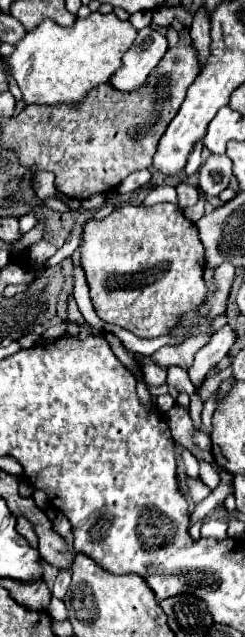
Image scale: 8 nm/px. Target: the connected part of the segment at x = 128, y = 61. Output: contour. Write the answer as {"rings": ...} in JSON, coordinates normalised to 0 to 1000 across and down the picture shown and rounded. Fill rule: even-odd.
{"rings":[[[592,42],[567,49],[543,74],[502,86],[502,105],[445,124],[469,140],[543,143],[592,130],[600,118],[682,80],[682,61],[649,49]]]}

